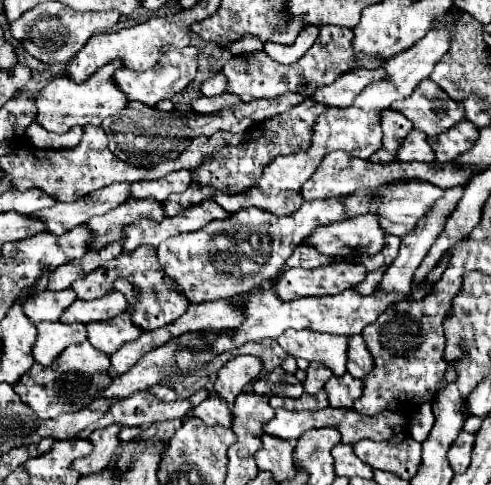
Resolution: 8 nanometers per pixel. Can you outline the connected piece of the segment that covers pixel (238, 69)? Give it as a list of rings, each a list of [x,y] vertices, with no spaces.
[[[335,25],[323,26],[315,44],[307,50],[307,54],[299,62],[295,62],[291,66],[285,66],[285,64],[271,60],[263,51],[245,54],[245,56],[233,56],[223,66],[223,74],[227,78],[227,92],[237,94],[241,98],[247,98],[247,96],[251,96],[251,98],[275,98],[275,96],[285,94],[285,92],[301,92],[303,96],[311,96],[319,86],[333,82],[337,78],[337,74],[343,74],[345,70],[351,70],[351,68],[375,70],[375,68],[383,66],[381,58],[377,55],[366,56],[357,61],[353,48],[351,48],[353,38],[352,29]]]

